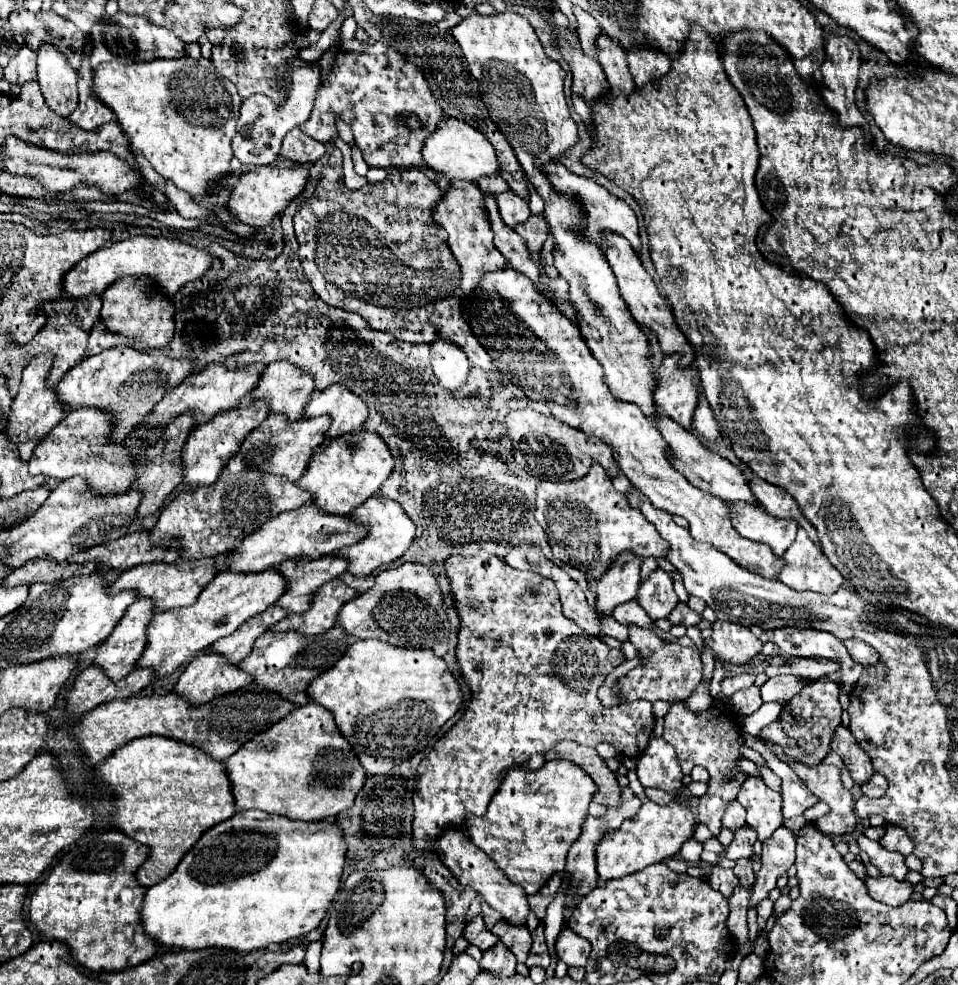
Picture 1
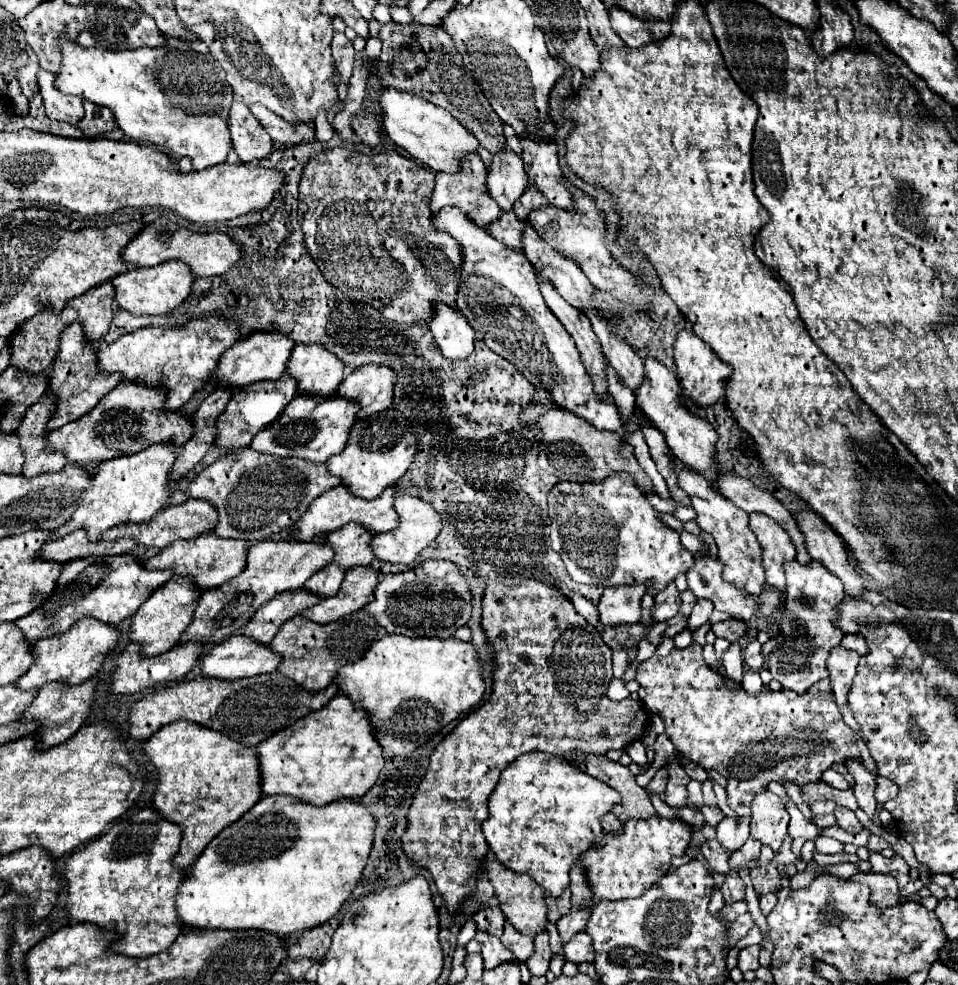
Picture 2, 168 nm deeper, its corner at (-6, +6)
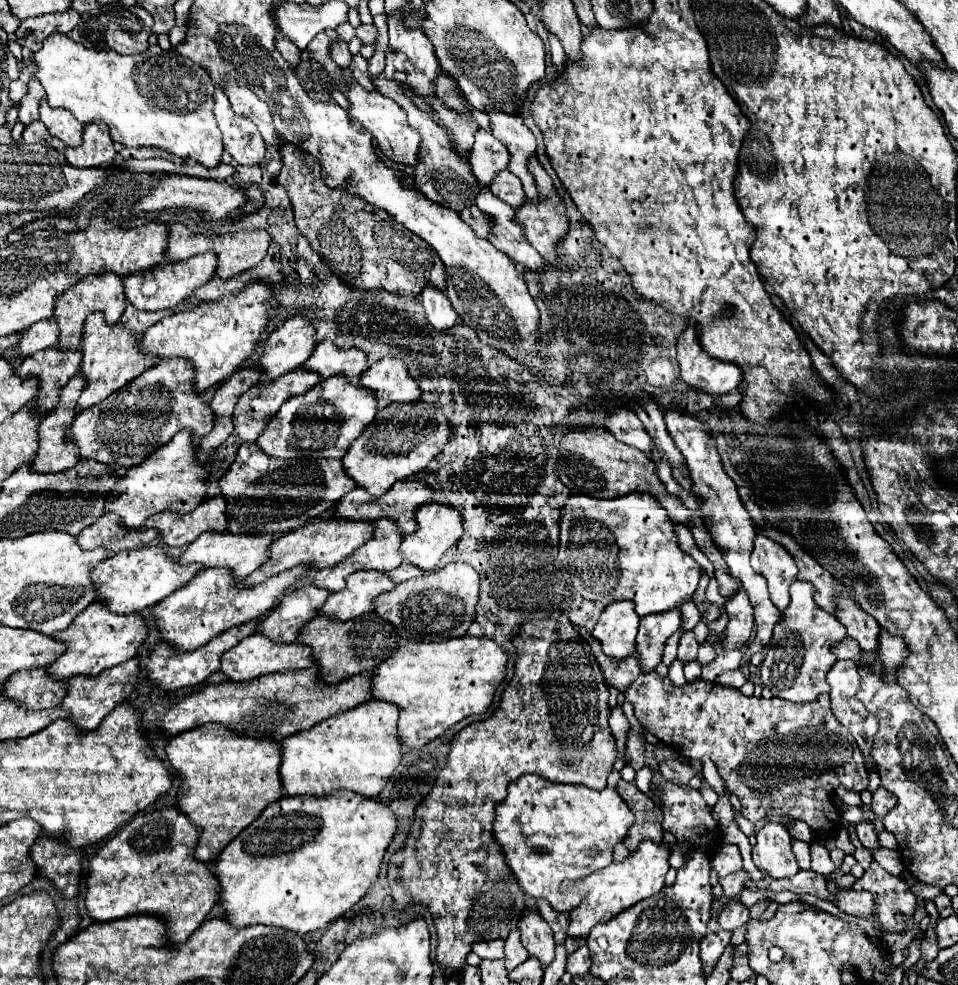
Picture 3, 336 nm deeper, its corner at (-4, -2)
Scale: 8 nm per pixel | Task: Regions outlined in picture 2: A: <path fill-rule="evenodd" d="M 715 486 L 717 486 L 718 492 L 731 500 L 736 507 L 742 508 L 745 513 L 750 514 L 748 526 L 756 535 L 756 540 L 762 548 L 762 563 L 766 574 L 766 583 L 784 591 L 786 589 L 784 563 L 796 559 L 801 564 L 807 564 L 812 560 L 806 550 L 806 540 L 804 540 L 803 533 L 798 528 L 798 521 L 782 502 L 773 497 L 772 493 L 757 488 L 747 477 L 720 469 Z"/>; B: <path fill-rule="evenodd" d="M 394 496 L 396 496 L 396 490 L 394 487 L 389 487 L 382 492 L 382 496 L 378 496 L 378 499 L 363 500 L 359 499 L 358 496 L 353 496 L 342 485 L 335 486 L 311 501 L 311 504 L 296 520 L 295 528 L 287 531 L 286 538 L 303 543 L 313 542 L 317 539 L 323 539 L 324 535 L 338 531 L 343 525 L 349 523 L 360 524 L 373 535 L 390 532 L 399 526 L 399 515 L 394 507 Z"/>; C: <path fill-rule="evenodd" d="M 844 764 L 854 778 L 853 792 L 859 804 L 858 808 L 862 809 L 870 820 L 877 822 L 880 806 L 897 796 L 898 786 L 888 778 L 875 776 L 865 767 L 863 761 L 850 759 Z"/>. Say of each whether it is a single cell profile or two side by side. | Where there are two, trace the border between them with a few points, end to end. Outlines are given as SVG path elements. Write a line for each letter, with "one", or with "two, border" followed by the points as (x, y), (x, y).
A: two, border (750, 514), (753, 511), (759, 511), (774, 519), (787, 532), (794, 545), (796, 558)
B: one
C: two, border (877, 776), (875, 779), (874, 800), (879, 806)

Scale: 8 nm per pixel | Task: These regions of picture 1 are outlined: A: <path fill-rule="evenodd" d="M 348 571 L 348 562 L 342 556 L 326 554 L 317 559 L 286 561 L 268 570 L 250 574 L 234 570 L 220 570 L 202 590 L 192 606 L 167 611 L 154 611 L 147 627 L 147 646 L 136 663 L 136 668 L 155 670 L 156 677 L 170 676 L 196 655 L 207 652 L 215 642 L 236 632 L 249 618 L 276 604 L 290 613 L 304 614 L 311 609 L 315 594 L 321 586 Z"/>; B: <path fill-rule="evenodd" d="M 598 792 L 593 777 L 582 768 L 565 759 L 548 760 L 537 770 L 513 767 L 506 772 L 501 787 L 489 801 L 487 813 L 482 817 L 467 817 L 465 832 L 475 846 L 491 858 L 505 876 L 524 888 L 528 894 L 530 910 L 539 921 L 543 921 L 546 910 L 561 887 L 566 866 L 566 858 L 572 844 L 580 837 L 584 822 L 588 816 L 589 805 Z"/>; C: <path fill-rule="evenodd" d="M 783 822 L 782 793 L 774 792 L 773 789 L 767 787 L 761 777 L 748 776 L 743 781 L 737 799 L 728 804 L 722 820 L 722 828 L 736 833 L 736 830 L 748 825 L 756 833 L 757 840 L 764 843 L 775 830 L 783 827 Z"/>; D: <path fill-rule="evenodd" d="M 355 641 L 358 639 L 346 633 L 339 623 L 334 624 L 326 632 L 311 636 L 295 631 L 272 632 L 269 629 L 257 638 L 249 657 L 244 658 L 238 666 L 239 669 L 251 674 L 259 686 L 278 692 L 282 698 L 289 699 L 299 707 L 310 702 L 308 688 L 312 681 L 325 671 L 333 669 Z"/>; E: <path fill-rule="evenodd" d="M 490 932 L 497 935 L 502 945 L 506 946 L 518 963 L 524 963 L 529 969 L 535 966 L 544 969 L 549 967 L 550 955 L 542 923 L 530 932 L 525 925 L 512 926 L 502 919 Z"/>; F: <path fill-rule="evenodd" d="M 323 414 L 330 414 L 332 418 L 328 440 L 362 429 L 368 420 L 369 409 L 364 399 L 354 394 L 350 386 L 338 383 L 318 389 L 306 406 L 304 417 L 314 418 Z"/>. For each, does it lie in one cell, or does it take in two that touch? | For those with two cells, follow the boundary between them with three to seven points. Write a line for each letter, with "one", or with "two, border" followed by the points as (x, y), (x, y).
A: two, border (278, 566), (278, 571), (288, 583), (288, 587), (276, 600), (276, 603)
B: two, border (561, 875), (554, 874), (535, 893), (528, 895)
C: two, border (737, 799), (745, 811), (745, 821), (748, 824)
D: one
E: two, border (530, 932), (531, 945), (524, 962)
F: one

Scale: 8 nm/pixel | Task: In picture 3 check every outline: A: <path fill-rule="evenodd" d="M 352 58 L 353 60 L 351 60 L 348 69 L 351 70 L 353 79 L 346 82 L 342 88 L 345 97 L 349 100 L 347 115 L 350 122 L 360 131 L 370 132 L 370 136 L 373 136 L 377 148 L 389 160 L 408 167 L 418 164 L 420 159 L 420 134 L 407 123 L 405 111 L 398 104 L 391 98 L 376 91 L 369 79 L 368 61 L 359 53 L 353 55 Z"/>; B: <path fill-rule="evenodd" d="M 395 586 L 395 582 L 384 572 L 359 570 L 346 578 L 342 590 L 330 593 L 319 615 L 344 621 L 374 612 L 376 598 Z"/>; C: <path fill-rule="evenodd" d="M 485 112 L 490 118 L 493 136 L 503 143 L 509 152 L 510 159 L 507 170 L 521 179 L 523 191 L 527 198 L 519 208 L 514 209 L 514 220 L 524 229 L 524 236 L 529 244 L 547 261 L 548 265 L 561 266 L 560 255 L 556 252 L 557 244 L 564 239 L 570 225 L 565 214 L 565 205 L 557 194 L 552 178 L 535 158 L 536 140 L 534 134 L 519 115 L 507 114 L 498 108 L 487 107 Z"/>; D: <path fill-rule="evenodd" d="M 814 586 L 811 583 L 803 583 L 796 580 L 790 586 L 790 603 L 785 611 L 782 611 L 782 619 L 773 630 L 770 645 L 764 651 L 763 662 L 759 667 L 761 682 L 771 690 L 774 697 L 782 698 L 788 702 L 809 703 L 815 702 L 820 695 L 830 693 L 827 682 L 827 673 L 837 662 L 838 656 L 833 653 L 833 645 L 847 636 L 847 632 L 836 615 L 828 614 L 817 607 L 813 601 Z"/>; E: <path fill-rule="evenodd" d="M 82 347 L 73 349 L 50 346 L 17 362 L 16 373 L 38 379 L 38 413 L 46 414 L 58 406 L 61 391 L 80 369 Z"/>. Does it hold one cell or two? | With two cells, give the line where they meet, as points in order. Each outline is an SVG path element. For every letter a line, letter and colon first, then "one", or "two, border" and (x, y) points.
A: two, border (353, 80), (356, 80), (369, 90), (375, 90)
B: one
C: two, border (534, 158), (527, 162), (527, 169), (534, 180), (538, 198), (535, 202), (527, 200)
D: one
E: one

